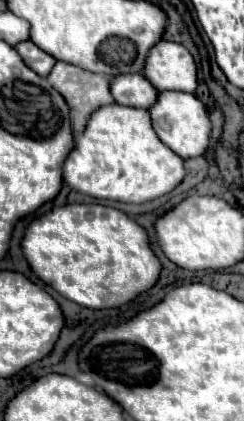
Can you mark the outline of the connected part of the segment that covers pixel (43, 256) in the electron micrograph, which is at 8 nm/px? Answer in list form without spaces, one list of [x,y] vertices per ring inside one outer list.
[[[65,204],[31,220],[21,240],[23,256],[33,274],[67,300],[85,308],[101,310],[131,302],[139,292],[151,288],[161,272],[161,262],[149,248],[147,232],[125,212],[101,204]]]

